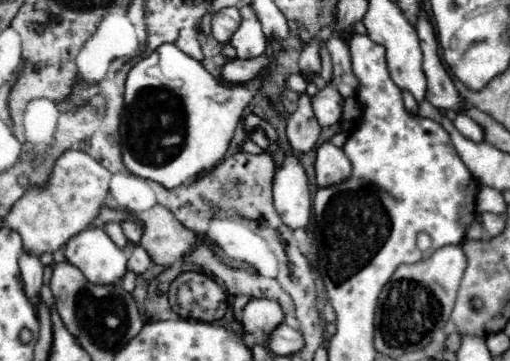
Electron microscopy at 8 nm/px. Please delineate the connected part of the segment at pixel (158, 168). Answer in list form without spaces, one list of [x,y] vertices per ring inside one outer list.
[[[161,45],[149,57],[141,59],[127,77],[125,111],[121,117],[121,149],[125,167],[139,177],[165,185],[167,189],[175,189],[183,185],[189,177],[213,169],[225,157],[235,127],[243,117],[243,109],[257,93],[261,81],[263,75],[245,85],[227,87],[219,83],[211,73],[207,73],[197,59],[185,55],[175,45]]]

